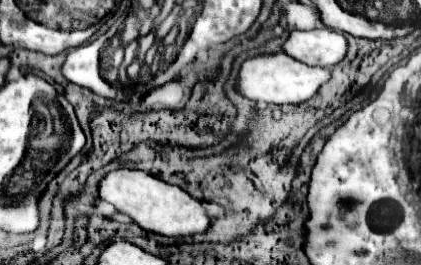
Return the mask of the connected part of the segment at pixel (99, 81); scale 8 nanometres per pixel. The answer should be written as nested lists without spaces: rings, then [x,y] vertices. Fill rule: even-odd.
[[[109,27],[109,31],[101,37],[97,37],[95,41],[85,43],[77,49],[71,49],[67,53],[65,63],[63,63],[63,75],[67,81],[77,83],[81,87],[87,87],[101,97],[123,101],[125,99],[123,87],[119,83],[117,85],[107,83],[101,73],[101,65],[99,65],[99,55],[113,35],[115,33],[111,33],[111,27]]]

